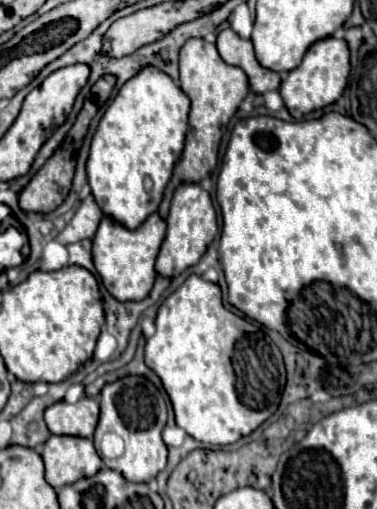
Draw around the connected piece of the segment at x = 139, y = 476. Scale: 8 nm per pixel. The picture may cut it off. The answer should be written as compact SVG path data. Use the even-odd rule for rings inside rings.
M126 376L122 380L116 380L108 386L104 386L102 394L100 394L100 422L98 422L98 428L96 428L96 434L94 434L94 444L96 448L100 446L100 440L106 432L116 432L124 444L126 444L126 450L120 458L114 458L114 460L104 460L106 466L110 470L116 470L120 472L126 480L132 480L132 482L150 482L152 478L156 478L156 474L160 470L166 468L166 444L162 442L162 428L166 426L166 398L156 390L156 386L142 378L142 376Z

